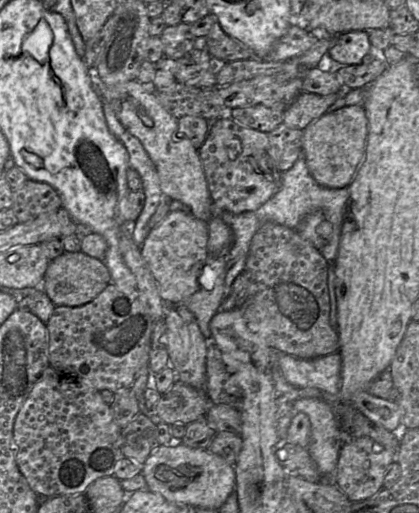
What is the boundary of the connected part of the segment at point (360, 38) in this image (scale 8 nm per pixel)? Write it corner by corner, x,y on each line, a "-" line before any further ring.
365,30
349,31
338,35
329,49
330,57
343,64
358,64
369,53
371,42

